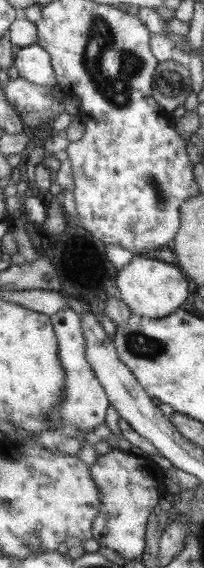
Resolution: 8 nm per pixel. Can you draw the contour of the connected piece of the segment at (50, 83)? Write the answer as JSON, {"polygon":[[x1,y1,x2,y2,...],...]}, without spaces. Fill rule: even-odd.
{"polygon":[[38,44,21,48,16,55,19,76,37,86,54,87,57,84,51,56]]}

